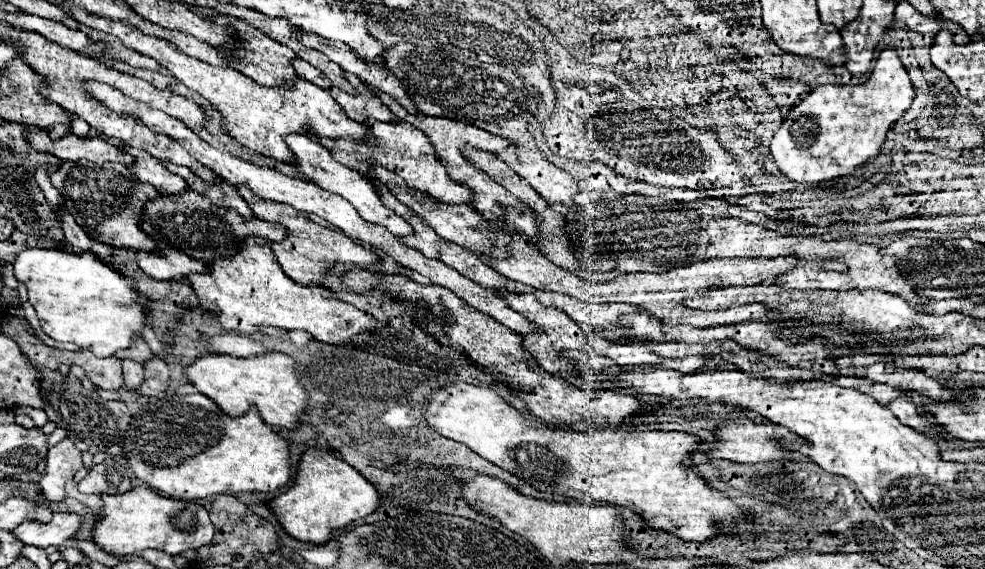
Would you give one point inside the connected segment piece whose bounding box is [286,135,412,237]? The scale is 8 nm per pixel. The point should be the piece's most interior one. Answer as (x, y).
(316, 162)

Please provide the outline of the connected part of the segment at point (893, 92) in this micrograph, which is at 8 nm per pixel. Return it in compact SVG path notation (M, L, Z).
M886 47L868 77L862 85L818 85L814 87L784 119L782 127L774 133L770 151L774 155L774 161L778 169L792 181L798 181L802 185L822 185L824 181L852 175L856 167L866 163L868 159L874 159L880 153L880 147L886 139L886 133L894 121L898 121L906 109L910 107L914 99L914 89L908 77L908 71L904 69L896 49Z

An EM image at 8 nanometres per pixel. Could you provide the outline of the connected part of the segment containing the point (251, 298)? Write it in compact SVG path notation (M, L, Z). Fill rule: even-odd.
M248 237L242 247L244 249L240 249L232 259L212 261L210 273L192 273L188 277L188 283L198 295L200 307L212 311L226 331L250 335L260 333L260 329L264 331L264 327L280 327L286 331L302 329L320 343L344 345L356 333L372 333L372 329L376 329L374 317L358 307L332 297L314 295L308 287L288 279L280 269L276 255L272 255L270 241Z

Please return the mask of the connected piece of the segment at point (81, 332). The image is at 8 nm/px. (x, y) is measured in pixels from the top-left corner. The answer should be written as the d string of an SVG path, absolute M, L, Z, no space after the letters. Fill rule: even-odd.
M26 249L18 253L14 265L14 275L28 287L28 301L34 305L40 319L42 331L56 341L70 341L82 349L90 349L96 357L112 357L120 349L132 347L132 343L142 337L142 329L148 323L150 299L138 293L136 281L126 277L114 265L100 261L92 253L74 253L60 249Z

